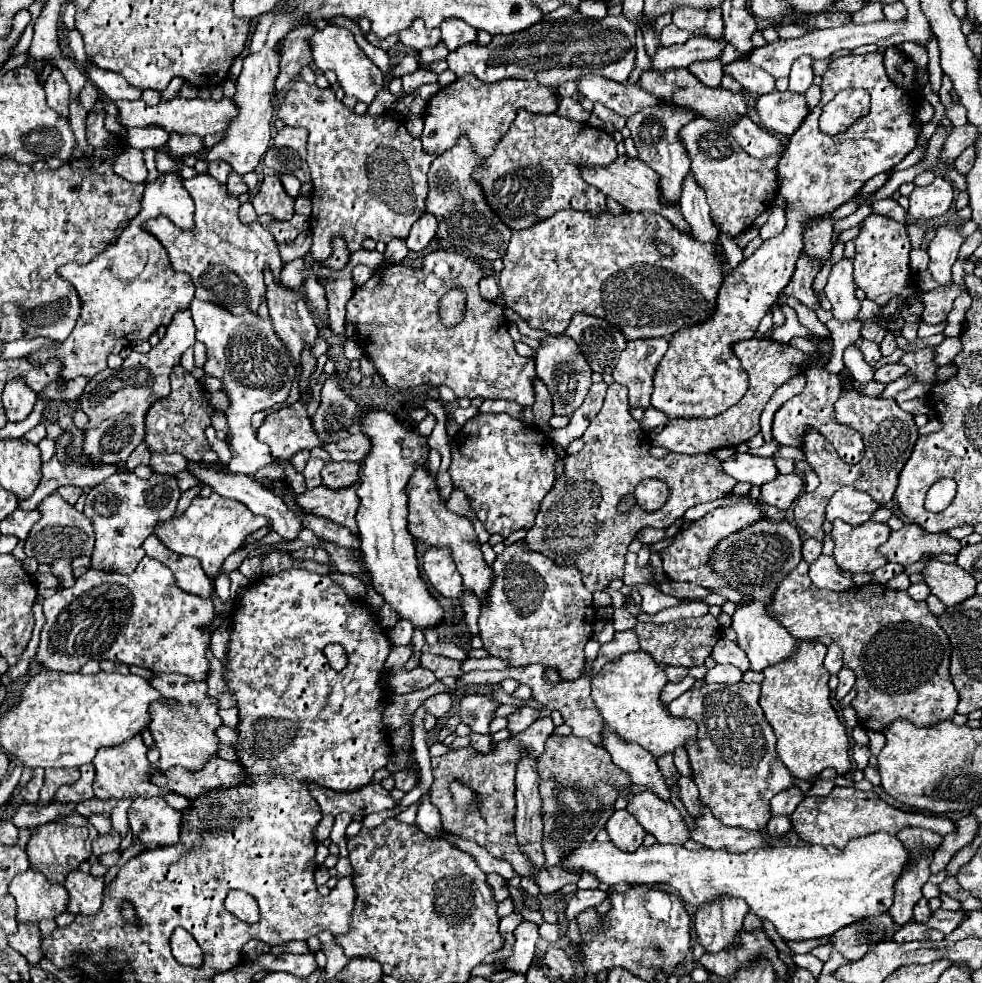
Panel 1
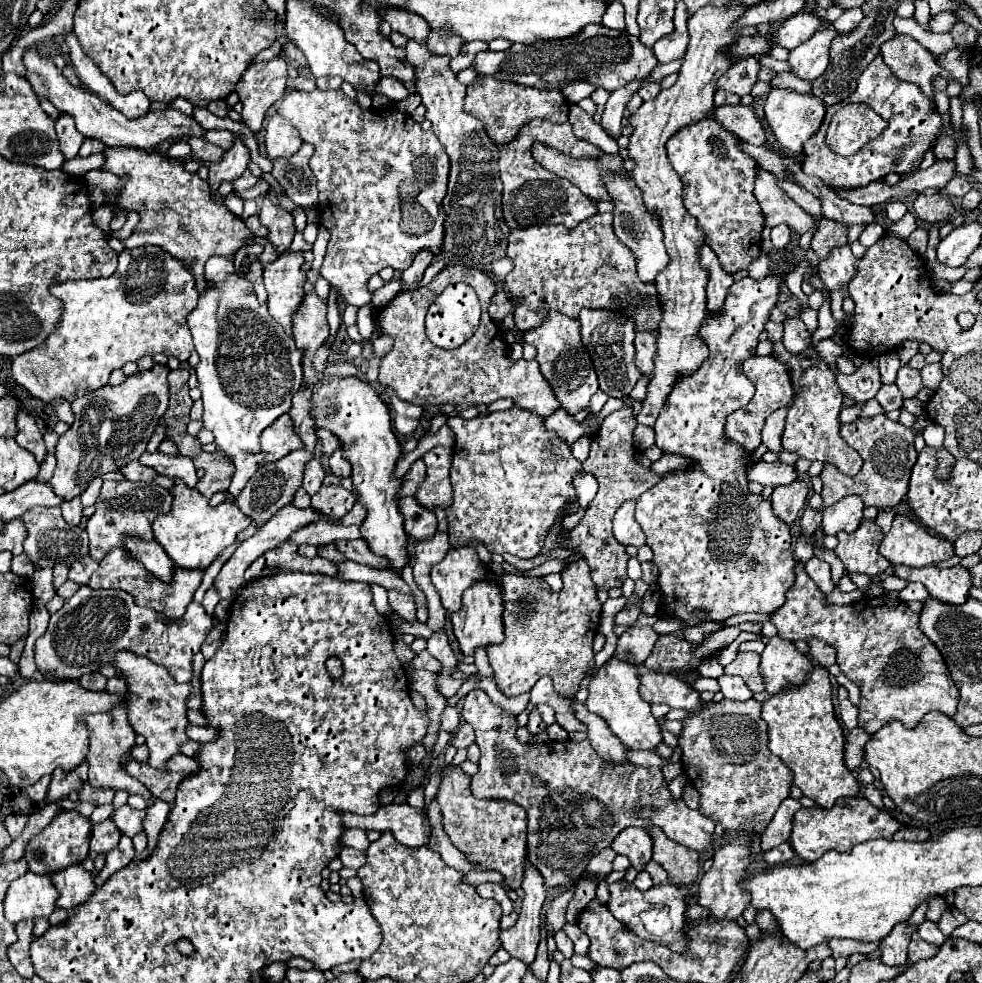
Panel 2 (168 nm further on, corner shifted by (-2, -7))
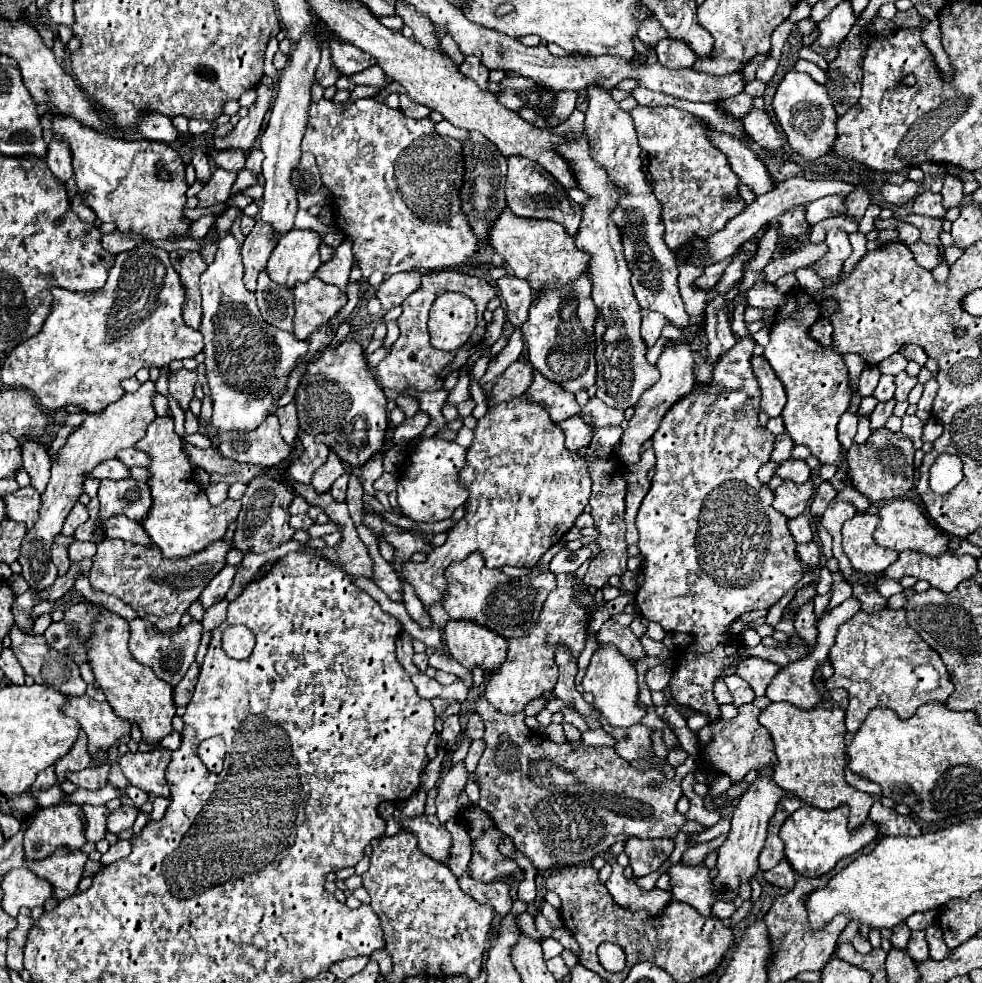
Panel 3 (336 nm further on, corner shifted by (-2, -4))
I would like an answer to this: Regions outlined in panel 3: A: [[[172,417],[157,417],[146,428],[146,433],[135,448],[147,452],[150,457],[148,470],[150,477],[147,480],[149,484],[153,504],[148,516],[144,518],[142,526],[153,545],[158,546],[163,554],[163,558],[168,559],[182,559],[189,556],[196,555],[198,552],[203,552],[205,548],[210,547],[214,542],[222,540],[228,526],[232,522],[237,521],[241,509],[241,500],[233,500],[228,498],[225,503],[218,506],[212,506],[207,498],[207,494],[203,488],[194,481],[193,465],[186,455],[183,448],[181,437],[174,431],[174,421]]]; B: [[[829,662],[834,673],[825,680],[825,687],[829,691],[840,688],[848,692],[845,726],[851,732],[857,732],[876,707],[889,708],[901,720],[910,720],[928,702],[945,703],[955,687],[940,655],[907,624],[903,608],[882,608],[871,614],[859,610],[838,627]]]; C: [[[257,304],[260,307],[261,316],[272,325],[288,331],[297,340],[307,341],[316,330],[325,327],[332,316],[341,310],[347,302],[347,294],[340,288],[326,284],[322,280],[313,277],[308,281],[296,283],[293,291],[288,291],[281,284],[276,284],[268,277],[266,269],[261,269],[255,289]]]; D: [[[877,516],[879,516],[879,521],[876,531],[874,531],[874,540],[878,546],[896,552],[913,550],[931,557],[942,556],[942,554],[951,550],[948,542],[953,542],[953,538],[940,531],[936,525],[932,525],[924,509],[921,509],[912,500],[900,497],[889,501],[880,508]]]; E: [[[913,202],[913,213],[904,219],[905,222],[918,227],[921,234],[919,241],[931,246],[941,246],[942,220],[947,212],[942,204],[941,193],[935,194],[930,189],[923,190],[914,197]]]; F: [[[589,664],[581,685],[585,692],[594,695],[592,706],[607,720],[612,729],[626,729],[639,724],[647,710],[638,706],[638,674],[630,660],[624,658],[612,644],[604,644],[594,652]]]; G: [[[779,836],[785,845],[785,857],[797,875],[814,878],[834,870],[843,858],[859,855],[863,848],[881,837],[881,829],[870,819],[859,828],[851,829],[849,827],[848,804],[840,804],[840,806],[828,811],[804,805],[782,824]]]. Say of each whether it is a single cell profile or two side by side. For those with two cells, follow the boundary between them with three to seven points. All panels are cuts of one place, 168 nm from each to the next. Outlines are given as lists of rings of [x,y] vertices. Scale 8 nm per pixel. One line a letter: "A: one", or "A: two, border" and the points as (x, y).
A: one
B: one
C: two, border (292, 292), (294, 313), (291, 332)
D: one
E: two, border (913, 213), (928, 216), (942, 219)
F: one
G: one

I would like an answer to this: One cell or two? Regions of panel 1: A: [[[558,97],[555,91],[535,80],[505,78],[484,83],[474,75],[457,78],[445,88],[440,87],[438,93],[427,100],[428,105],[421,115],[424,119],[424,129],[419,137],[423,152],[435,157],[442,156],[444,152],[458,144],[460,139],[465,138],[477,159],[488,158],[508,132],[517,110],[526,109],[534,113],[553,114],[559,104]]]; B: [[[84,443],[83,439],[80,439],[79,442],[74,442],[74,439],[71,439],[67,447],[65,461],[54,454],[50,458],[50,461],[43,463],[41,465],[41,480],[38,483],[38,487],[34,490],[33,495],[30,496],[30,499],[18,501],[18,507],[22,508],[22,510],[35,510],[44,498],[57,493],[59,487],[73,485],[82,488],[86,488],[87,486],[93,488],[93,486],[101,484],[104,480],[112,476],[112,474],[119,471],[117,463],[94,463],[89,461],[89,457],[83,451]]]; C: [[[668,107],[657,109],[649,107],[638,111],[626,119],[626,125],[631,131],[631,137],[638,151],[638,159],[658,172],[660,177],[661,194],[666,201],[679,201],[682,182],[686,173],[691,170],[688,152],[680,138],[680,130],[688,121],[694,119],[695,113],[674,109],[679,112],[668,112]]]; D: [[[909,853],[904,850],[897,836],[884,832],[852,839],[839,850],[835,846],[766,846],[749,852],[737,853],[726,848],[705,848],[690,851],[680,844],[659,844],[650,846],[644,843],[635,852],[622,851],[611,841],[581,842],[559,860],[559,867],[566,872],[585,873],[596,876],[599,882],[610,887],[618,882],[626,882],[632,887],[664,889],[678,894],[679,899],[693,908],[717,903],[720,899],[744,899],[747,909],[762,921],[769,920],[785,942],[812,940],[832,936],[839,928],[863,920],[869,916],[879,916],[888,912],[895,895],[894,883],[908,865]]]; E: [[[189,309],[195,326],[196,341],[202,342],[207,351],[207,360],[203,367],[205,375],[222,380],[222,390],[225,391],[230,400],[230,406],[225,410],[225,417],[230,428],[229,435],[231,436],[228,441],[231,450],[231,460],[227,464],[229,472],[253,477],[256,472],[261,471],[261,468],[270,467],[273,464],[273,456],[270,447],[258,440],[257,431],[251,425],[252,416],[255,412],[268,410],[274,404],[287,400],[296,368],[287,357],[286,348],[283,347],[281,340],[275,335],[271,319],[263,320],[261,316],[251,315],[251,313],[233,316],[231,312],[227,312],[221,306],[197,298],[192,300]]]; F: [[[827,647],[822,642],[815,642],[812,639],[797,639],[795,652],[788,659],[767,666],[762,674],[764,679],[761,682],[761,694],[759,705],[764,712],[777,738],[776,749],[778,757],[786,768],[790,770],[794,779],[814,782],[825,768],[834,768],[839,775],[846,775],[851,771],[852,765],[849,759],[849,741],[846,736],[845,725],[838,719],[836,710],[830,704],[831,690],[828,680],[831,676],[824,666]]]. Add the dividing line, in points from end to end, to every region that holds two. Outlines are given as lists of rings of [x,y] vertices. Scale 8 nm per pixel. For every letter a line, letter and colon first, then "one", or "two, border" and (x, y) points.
A: one
B: one
C: one
D: one
E: one
F: one

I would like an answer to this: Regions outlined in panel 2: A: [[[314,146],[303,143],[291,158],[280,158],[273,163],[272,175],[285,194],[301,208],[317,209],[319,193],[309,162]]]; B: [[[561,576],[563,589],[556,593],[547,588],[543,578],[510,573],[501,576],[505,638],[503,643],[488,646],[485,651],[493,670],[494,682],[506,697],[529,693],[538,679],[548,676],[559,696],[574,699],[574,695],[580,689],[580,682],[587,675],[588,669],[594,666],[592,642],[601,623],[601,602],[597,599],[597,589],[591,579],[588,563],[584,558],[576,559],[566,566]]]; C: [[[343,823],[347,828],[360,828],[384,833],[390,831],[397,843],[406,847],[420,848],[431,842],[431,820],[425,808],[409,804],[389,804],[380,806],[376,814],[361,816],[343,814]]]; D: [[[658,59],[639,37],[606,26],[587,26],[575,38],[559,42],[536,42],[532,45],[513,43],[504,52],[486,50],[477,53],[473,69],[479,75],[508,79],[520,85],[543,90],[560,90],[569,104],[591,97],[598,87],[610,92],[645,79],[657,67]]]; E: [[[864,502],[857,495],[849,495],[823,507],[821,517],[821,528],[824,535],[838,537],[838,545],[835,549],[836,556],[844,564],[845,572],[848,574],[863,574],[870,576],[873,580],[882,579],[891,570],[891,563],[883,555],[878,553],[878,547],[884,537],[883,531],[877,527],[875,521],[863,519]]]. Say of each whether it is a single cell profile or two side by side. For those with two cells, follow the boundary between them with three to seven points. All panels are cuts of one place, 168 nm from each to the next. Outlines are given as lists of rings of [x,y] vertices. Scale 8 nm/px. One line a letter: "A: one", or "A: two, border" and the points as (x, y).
A: one
B: one
C: one
D: two, border (597, 87), (589, 79), (580, 78), (570, 80), (558, 89)
E: two, border (863, 520), (851, 532), (840, 530), (835, 535)

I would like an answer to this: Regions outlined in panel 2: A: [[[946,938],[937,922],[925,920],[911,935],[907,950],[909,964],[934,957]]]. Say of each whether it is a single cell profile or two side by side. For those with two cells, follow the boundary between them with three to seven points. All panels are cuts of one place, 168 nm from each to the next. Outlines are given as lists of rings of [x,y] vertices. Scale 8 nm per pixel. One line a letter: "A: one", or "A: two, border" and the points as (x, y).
A: two, border (916, 929), (916, 932), (922, 938), (938, 948)

